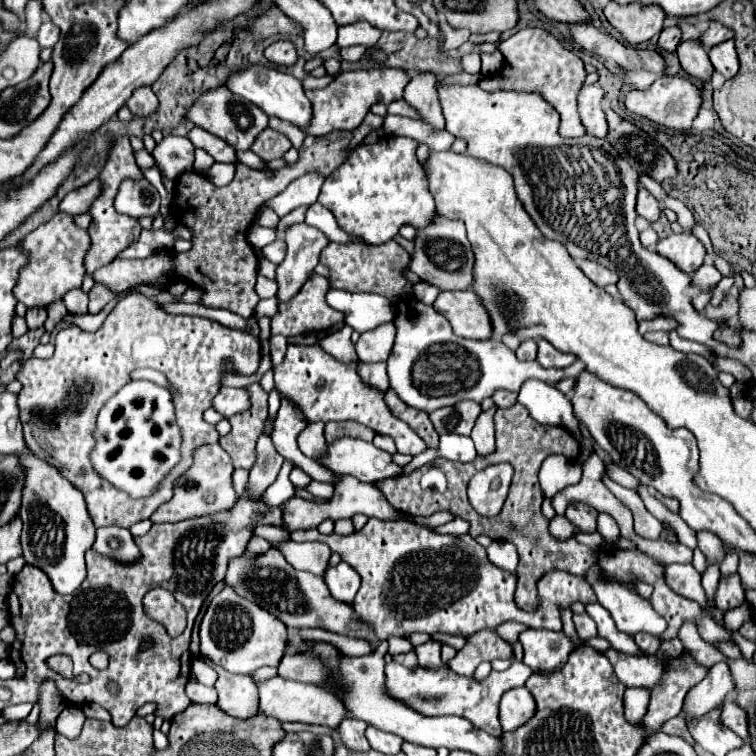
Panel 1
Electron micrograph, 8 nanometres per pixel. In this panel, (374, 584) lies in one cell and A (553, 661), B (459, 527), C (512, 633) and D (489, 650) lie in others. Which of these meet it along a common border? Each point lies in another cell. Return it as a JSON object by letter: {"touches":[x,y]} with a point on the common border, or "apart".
{"A":{"touches":[546,629]},"B":{"touches":[447,533]},"C":{"touches":[513,621]},"D":{"touches":[480,629]}}

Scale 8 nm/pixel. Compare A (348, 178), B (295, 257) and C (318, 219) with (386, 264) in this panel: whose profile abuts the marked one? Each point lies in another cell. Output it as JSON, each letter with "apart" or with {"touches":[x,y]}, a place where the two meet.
{"A":{"touches":[381,243]},"B":{"touches":[322,252]},"C":{"touches":[346,243]}}

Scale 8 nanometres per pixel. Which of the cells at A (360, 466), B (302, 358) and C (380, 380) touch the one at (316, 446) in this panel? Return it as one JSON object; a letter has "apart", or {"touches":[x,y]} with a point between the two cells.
{"A":{"touches":[324,451]},"B":{"touches":[317,421]},"C":"apart"}

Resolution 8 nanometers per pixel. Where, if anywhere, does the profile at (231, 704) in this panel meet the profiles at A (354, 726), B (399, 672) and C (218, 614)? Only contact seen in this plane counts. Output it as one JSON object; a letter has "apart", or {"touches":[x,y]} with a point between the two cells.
{"A":"apart","B":"apart","C":{"touches":[234,673]}}

